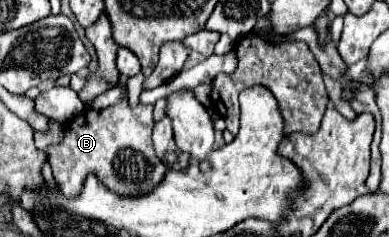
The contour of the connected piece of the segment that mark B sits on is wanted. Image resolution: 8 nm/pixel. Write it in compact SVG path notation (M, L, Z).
M127 99L101 111L89 109L75 115L65 127L65 137L47 149L47 161L53 167L53 177L63 195L75 197L87 173L95 173L105 187L119 195L143 195L157 187L167 167L153 151L153 123L153 105L139 103L137 107L129 107Z

